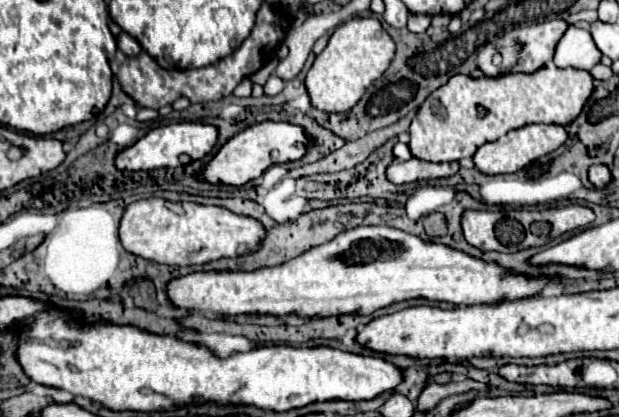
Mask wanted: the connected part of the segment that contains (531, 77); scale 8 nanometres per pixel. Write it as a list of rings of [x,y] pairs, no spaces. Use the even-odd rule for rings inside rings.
[[[548,62],[546,66],[542,66],[540,70],[536,70],[532,74],[518,72],[518,74],[502,74],[496,78],[488,78],[488,76],[472,78],[468,74],[454,74],[444,86],[434,90],[418,108],[418,112],[410,124],[408,148],[414,158],[426,160],[426,162],[436,162],[436,164],[468,158],[482,144],[494,142],[500,136],[504,136],[506,132],[522,128],[526,124],[536,124],[536,122],[560,124],[560,126],[570,124],[580,114],[580,110],[586,104],[586,100],[590,98],[592,90],[594,90],[594,86],[592,86],[590,72],[578,70],[578,68],[558,68],[554,62]],[[478,104],[486,106],[490,110],[490,114],[484,118],[478,118],[478,112],[476,112]]]

